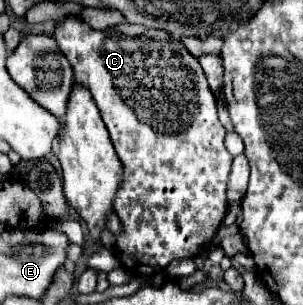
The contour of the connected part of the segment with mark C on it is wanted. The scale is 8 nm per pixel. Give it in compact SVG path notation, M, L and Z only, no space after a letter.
M68 16L64 22L60 22L56 26L54 38L60 46L60 50L64 52L64 56L70 60L72 68L74 68L74 76L76 80L86 86L92 96L96 96L96 104L98 110L102 114L102 120L110 132L112 144L116 148L116 154L124 166L124 174L122 174L122 184L118 188L118 194L114 198L114 212L120 218L122 224L122 232L116 236L116 248L118 248L118 262L130 270L130 256L134 258L132 262L132 270L138 274L138 270L150 270L150 272L158 272L164 270L172 260L182 260L182 258L194 258L198 254L202 254L204 246L208 246L214 238L214 234L218 232L218 226L222 224L224 212L226 212L226 184L228 184L228 174L230 174L230 166L232 166L232 154L228 154L226 146L224 146L224 136L226 130L218 120L218 112L216 112L216 100L214 94L208 86L208 80L200 68L200 62L184 48L184 44L180 40L170 38L168 32L164 30L152 30L152 28L142 28L130 22L122 22L114 28L106 28L106 30L94 30L90 28L86 22Z

